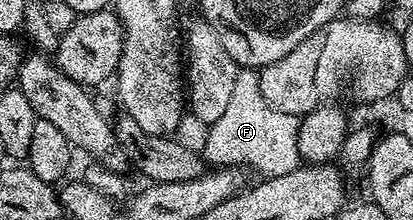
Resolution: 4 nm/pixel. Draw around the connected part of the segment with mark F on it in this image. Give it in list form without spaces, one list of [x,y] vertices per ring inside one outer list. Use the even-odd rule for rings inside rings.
[[[240,68],[226,111],[218,121],[208,126],[209,133],[201,156],[206,164],[213,167],[251,167],[264,178],[283,176],[293,172],[301,163],[298,153],[299,127],[298,116],[275,110],[263,97],[262,90],[258,88],[258,72],[254,68]]]

